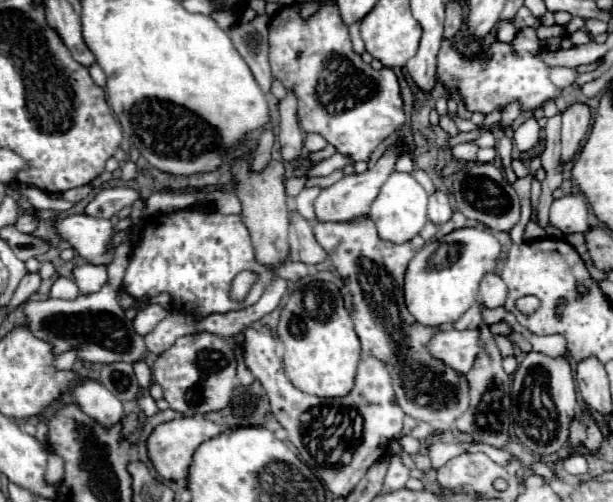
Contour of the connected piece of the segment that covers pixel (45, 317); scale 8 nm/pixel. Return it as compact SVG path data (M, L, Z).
M119 246L115 250L115 258L109 264L109 280L107 284L91 294L79 294L75 300L29 300L23 304L25 326L33 336L53 346L53 354L61 354L67 350L77 350L77 358L93 364L111 364L111 362L135 362L141 360L147 350L143 344L143 336L139 336L133 328L133 322L125 316L117 302L117 290L121 288L123 274L129 264L131 246Z

